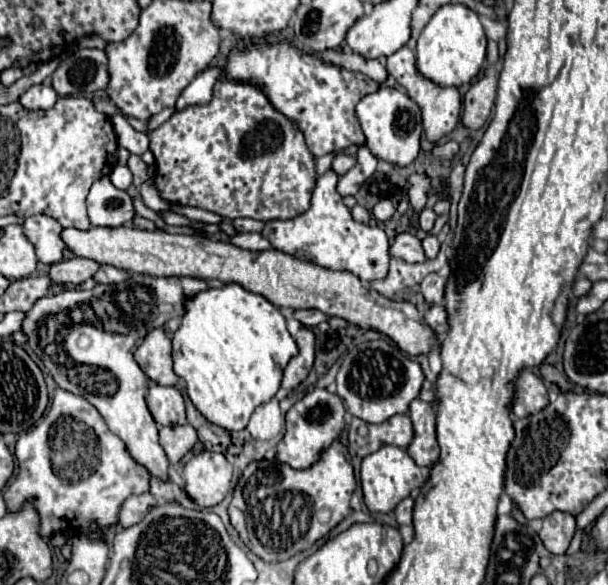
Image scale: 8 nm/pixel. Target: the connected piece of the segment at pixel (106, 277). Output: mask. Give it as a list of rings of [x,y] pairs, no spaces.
[[[104,264],[98,270],[98,276],[94,276],[94,280],[100,284],[120,284],[120,282],[126,282],[128,278],[130,278],[130,274],[126,270],[120,270],[120,268],[114,268],[108,264]]]

